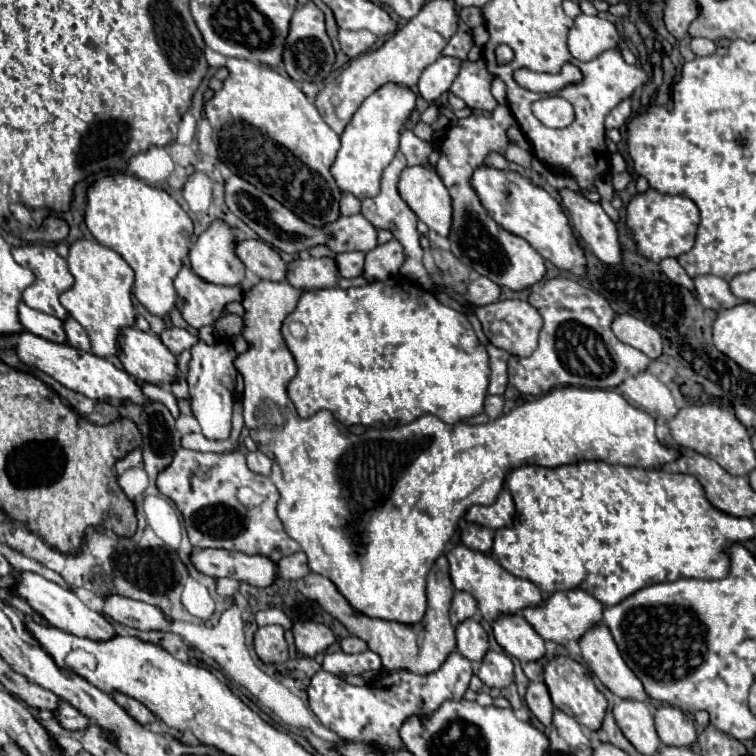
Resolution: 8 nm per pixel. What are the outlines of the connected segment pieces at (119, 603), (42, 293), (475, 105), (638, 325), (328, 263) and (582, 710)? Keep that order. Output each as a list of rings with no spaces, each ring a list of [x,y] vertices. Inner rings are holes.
[[[108,596],[104,604],[104,614],[130,628],[170,632],[170,618],[158,606],[140,600],[130,600],[124,596]]]
[[[26,244],[26,246],[20,246],[20,248],[12,248],[12,254],[14,254],[14,260],[16,260],[18,264],[30,268],[30,270],[34,272],[34,276],[36,276],[34,284],[24,290],[24,302],[26,302],[30,308],[34,308],[34,310],[40,310],[40,312],[44,312],[44,314],[56,316],[56,318],[60,318],[60,320],[66,320],[70,314],[68,314],[66,308],[62,308],[62,304],[60,304],[60,300],[58,300],[58,296],[60,296],[64,290],[72,288],[72,284],[74,284],[74,276],[70,274],[66,260],[64,260],[54,248],[40,246],[40,244]]]
[[[464,60],[458,78],[450,86],[450,92],[462,98],[472,110],[492,112],[498,106],[498,102],[490,94],[490,84],[492,84],[492,76],[490,72],[486,72],[484,60],[478,62]]]
[[[618,314],[614,324],[612,324],[612,332],[616,334],[616,338],[640,352],[644,352],[648,358],[660,358],[662,354],[662,338],[660,334],[644,324],[642,320],[630,316],[630,314]]]
[[[332,256],[324,258],[296,258],[288,264],[288,282],[294,288],[312,290],[312,288],[332,288],[338,280],[338,266]]]
[[[558,656],[552,662],[548,662],[548,666],[544,668],[544,682],[546,682],[552,702],[558,710],[572,716],[578,724],[586,726],[588,730],[598,730],[602,726],[608,702],[606,702],[604,694],[594,686],[588,670],[582,664],[578,664],[576,660],[568,658],[568,656]]]

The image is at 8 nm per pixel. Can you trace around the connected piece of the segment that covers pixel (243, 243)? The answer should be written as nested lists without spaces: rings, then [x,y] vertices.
[[[240,240],[236,244],[236,254],[260,280],[286,280],[286,262],[270,244],[262,240]]]

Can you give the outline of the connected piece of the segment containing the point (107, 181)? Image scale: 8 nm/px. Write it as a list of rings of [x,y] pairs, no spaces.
[[[122,174],[108,176],[108,178],[98,180],[88,190],[86,226],[92,232],[92,236],[96,238],[96,242],[100,242],[102,246],[112,248],[114,252],[118,252],[128,262],[128,266],[134,270],[134,274],[136,274],[134,296],[140,300],[140,304],[150,314],[162,318],[164,322],[170,322],[168,320],[170,312],[178,304],[184,304],[184,300],[178,296],[178,292],[174,288],[174,278],[176,278],[178,270],[182,268],[182,260],[188,254],[188,238],[192,238],[192,234],[194,234],[192,220],[180,208],[180,204],[168,192],[164,192],[160,188],[152,188],[152,186],[144,184],[142,180],[138,180],[134,176],[122,176]]]

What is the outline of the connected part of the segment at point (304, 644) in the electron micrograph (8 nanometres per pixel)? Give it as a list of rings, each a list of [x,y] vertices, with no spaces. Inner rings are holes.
[[[296,622],[292,632],[294,632],[298,652],[310,658],[328,650],[336,642],[334,632],[328,626],[318,622]]]

